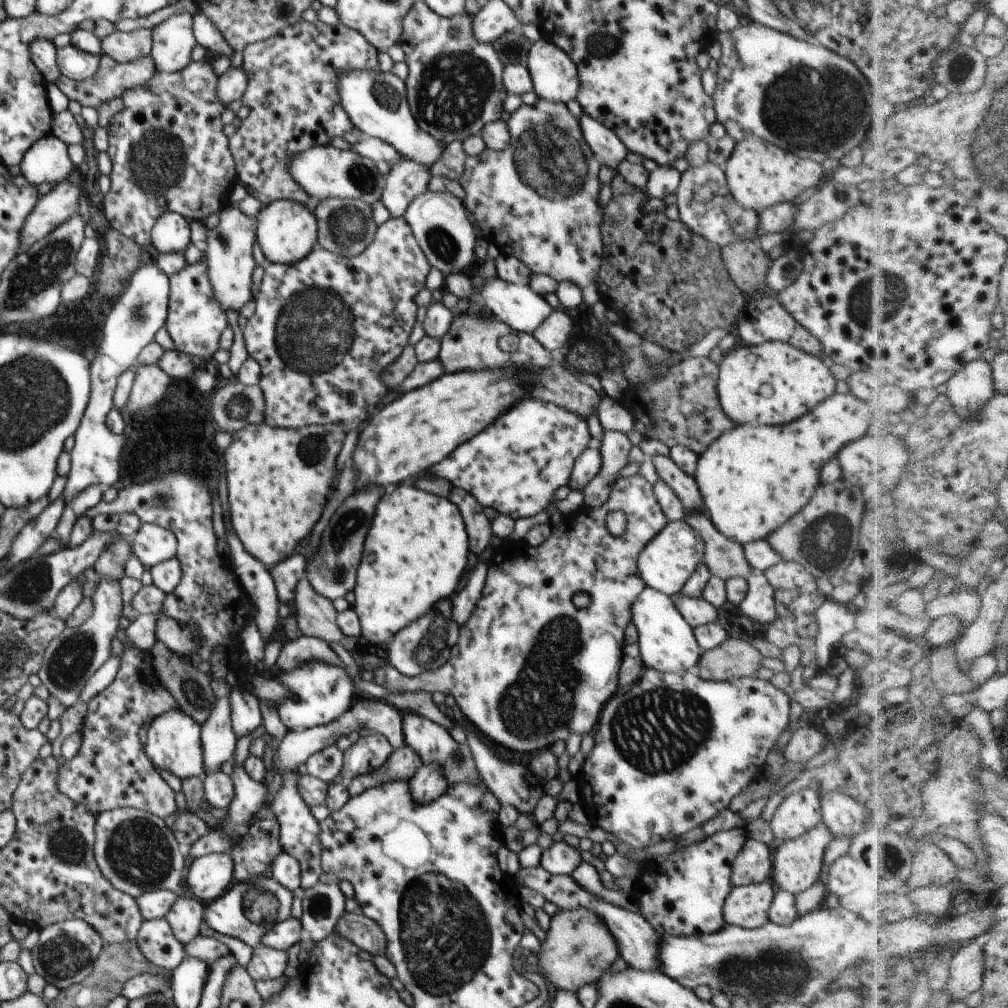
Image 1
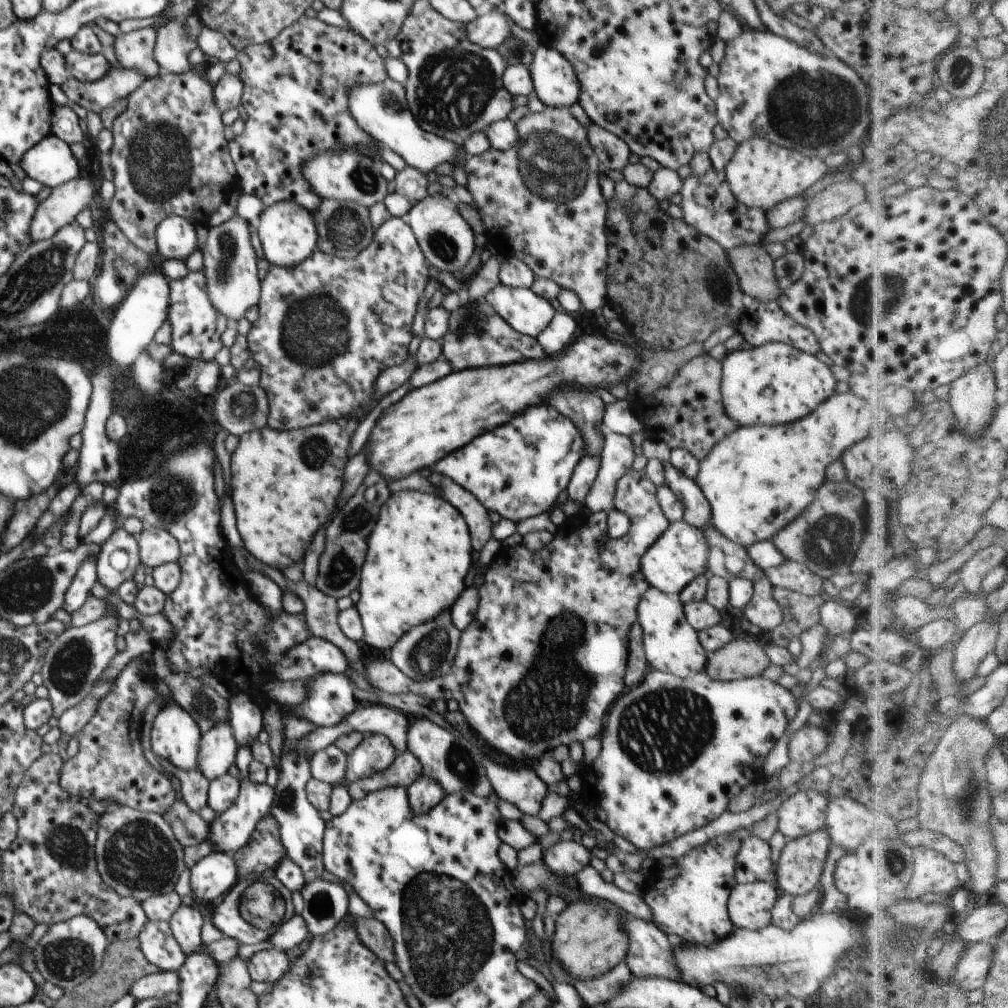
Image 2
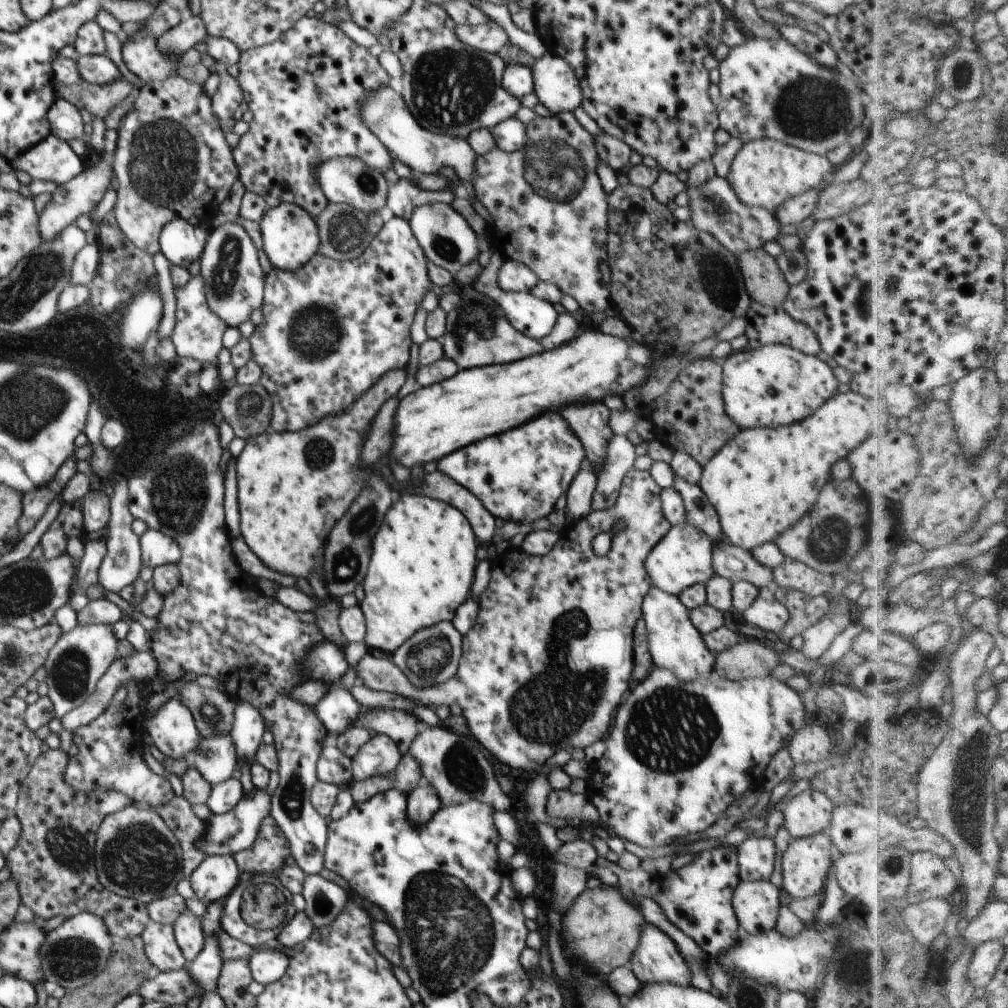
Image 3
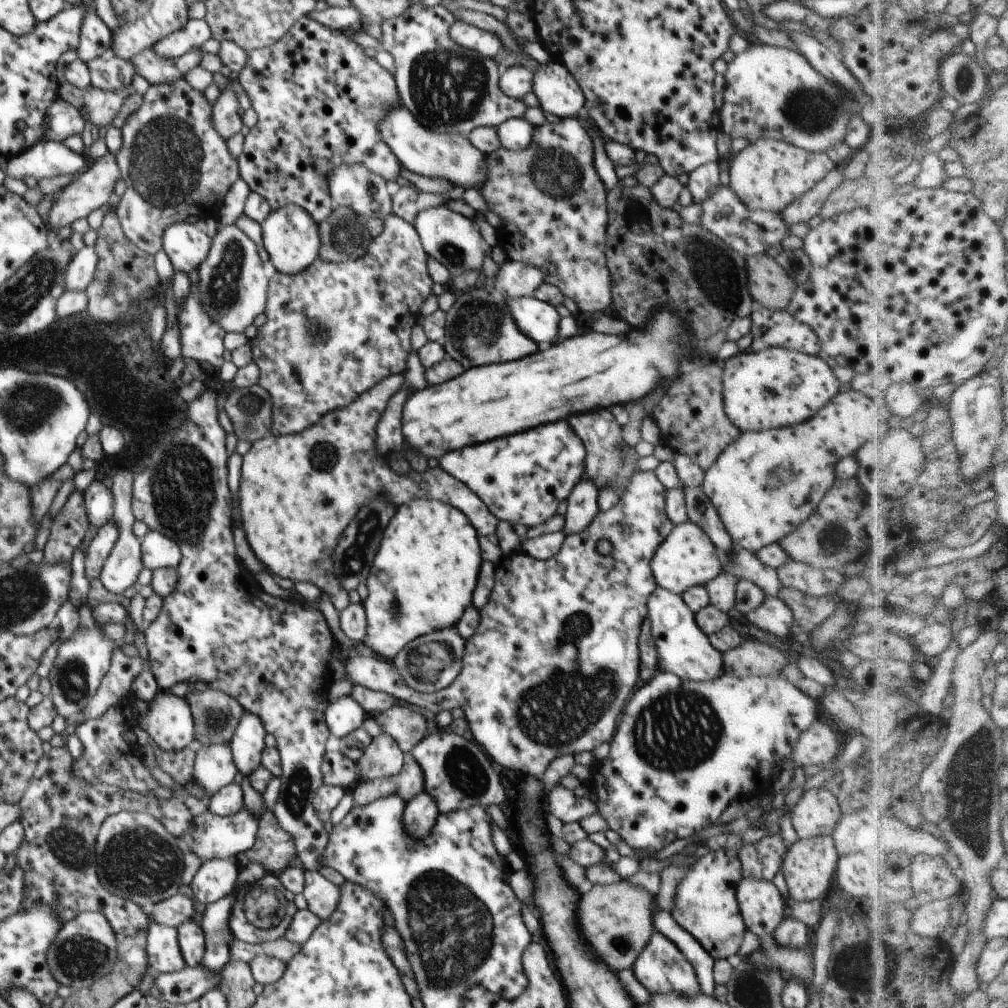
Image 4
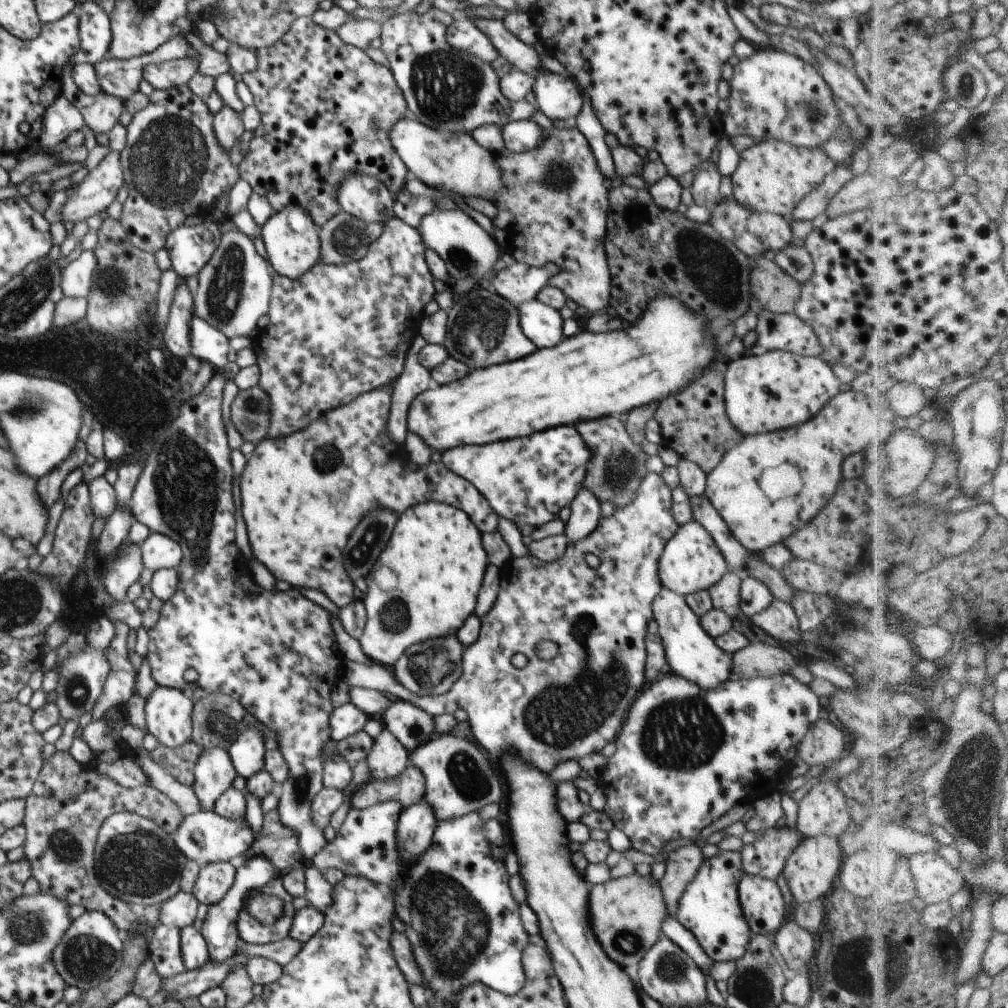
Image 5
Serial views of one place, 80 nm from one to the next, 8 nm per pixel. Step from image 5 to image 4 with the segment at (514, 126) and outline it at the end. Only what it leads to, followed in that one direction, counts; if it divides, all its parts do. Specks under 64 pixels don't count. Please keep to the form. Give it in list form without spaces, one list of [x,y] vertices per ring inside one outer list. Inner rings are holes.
[[[511,118],[496,128],[502,151],[525,152],[533,142],[535,126],[524,118]]]

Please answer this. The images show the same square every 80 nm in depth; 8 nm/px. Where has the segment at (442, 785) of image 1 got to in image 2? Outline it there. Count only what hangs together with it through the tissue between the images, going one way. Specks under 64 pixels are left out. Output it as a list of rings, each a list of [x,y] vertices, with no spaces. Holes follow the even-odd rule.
[[[422,774],[407,788],[409,805],[415,815],[426,814],[445,796],[439,782]]]

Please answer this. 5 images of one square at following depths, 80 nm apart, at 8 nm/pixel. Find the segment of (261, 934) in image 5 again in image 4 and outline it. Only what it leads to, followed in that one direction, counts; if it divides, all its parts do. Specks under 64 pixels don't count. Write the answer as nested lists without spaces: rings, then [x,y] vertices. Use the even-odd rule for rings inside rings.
[[[278,874],[264,875],[264,878],[260,878],[256,885],[240,886],[236,894],[237,899],[231,910],[229,927],[234,938],[250,944],[282,938],[298,910],[294,903],[295,894],[284,888]]]

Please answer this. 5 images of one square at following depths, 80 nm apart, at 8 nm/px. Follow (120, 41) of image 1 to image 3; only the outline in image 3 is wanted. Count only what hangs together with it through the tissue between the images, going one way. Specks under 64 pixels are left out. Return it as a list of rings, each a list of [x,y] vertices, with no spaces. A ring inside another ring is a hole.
[[[140,30],[138,34],[128,36],[128,40],[122,43],[124,64],[144,84],[163,81],[171,74],[176,74],[177,64],[159,51],[157,41],[153,36],[144,35]]]

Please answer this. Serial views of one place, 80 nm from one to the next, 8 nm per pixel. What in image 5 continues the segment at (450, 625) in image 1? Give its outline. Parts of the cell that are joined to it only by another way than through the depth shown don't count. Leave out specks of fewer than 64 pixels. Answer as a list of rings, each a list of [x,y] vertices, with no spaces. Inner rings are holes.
[[[456,635],[409,646],[392,667],[396,680],[412,694],[438,696],[448,692],[463,671],[463,646]]]

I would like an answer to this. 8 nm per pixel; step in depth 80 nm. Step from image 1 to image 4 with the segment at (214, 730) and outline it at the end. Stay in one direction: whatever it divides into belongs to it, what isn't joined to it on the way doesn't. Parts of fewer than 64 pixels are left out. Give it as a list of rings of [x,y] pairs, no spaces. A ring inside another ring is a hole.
[[[229,745],[198,747],[193,764],[193,778],[204,791],[206,801],[223,786],[234,783],[238,771]]]

